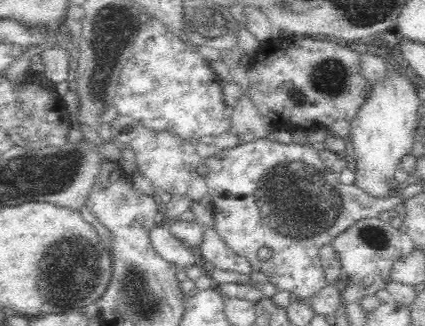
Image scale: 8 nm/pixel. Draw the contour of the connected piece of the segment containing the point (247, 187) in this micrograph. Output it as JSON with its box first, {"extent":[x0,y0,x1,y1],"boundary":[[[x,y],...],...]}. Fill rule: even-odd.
{"extent":[199,137,404,299],"boundary":[[[262,137],[252,142],[246,142],[244,144],[238,144],[238,146],[230,148],[217,148],[214,156],[208,156],[204,158],[199,158],[199,160],[207,166],[204,177],[207,182],[208,195],[210,194],[210,208],[212,211],[212,218],[215,222],[215,229],[218,234],[222,237],[222,240],[234,251],[242,256],[247,256],[249,261],[252,263],[253,268],[256,271],[260,271],[269,276],[269,280],[276,284],[278,290],[288,291],[290,293],[296,294],[298,297],[304,299],[309,299],[313,296],[314,292],[318,292],[318,289],[324,287],[324,273],[322,270],[321,261],[319,258],[319,252],[322,247],[325,247],[345,230],[348,230],[353,224],[359,223],[361,220],[376,218],[384,211],[393,211],[397,203],[403,202],[404,199],[399,196],[399,194],[393,193],[389,197],[374,196],[370,194],[367,190],[364,190],[359,184],[355,182],[353,184],[347,184],[346,186],[341,186],[337,184],[335,180],[335,174],[331,172],[324,163],[320,160],[316,150],[309,145],[303,145],[303,140],[301,142],[292,142],[288,144],[280,143],[271,140],[268,137]],[[262,247],[268,247],[272,249],[273,255],[268,260],[260,261],[258,256],[258,250]]]}

